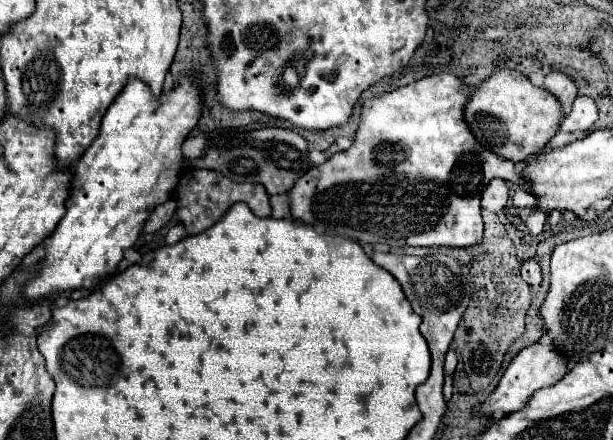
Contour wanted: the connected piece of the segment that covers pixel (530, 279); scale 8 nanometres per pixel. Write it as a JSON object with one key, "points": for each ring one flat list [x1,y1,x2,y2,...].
{"points":[[527,260,523,262,521,266,521,276,523,280,533,286,533,288,539,288,541,286,541,266,535,262,535,260]]}

